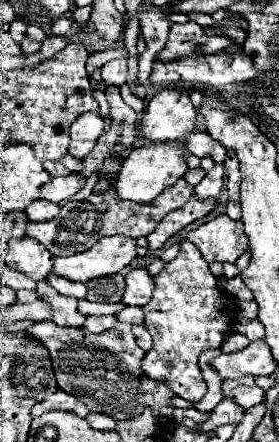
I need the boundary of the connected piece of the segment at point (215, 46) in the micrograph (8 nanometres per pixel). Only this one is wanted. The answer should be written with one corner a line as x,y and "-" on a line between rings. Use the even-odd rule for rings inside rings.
195,21
175,23
175,25
171,25
167,45
159,53
159,57
161,59
177,59
177,57
193,55
195,51
215,53
230,44
231,39
224,34
213,35
213,37
205,35
201,25
197,25

